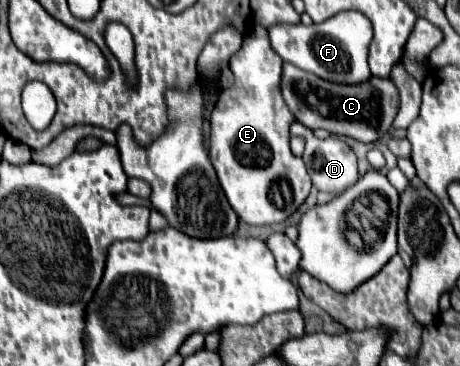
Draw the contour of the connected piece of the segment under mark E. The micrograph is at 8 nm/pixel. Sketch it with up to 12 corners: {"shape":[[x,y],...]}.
{"shape":[[260,24],[230,58],[210,158],[248,224],[310,194],[282,58]]}

